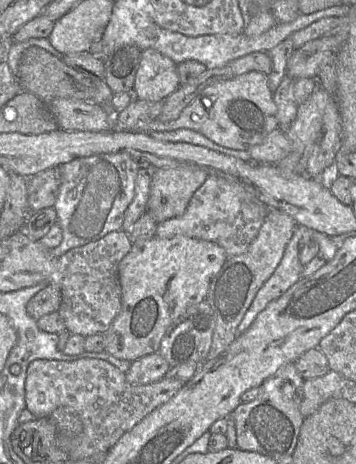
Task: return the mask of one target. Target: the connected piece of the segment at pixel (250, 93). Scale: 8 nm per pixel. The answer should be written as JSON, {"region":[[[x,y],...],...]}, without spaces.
{"region":[[[249,71],[245,74],[236,76],[234,78],[231,79],[226,79],[226,80],[220,80],[217,81],[207,87],[205,87],[180,113],[179,117],[175,120],[172,121],[168,121],[168,122],[163,122],[161,120],[159,120],[158,118],[151,121],[150,123],[148,123],[147,125],[144,126],[144,130],[142,131],[132,131],[132,132],[146,132],[149,133],[151,131],[173,131],[173,130],[177,130],[177,129],[191,129],[191,130],[195,130],[201,134],[203,134],[204,136],[206,136],[207,138],[209,138],[211,141],[213,141],[214,143],[223,146],[223,147],[227,147],[229,149],[235,149],[235,150],[249,150],[252,146],[255,146],[257,144],[260,144],[263,139],[269,134],[271,133],[273,130],[280,128],[279,122],[278,122],[278,118],[277,118],[277,106],[274,102],[273,99],[273,91],[271,91],[269,84],[268,84],[268,75],[259,72],[259,71]]]}

